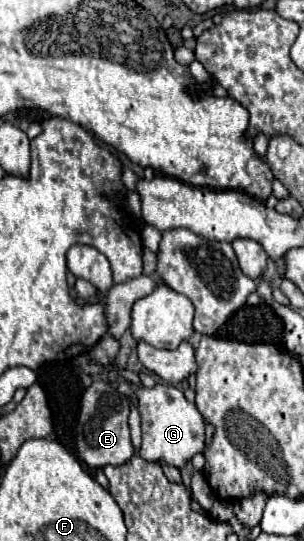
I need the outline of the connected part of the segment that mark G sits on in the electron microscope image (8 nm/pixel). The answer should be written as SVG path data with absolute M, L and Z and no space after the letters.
M143 384L133 386L137 408L141 414L143 428L143 444L139 448L139 456L147 462L165 462L175 468L183 468L197 452L205 448L205 426L203 416L195 408L193 402L187 402L183 392L171 384L155 384L153 388L145 388Z

